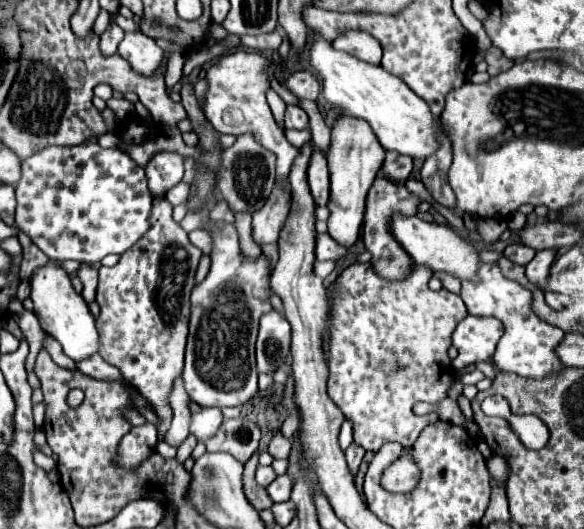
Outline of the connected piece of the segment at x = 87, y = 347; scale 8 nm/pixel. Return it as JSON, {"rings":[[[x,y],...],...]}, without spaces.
{"rings":[[[48,261],[44,267],[36,267],[30,279],[30,299],[34,301],[34,313],[40,319],[42,329],[60,341],[64,353],[74,359],[82,361],[94,353],[98,353],[98,329],[96,319],[90,315],[86,301],[74,291],[70,283],[70,275],[56,263]]]}

